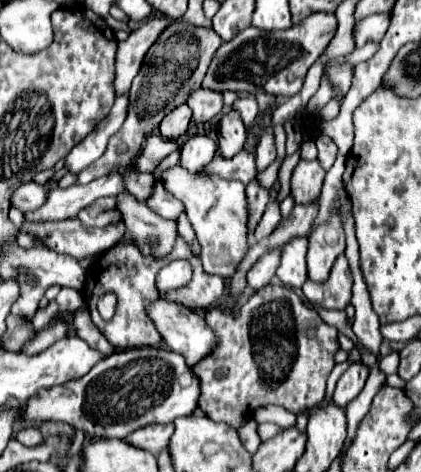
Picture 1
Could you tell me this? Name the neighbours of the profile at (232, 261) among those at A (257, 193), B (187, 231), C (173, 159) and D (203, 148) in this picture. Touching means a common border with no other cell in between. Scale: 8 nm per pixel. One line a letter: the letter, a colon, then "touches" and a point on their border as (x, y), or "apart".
A: touches (248, 208)
B: touches (195, 233)
C: touches (167, 169)
D: touches (187, 170)

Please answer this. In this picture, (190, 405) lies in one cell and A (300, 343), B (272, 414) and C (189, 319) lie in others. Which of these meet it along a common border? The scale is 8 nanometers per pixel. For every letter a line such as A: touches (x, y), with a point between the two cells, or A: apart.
A: touches (199, 384)
B: apart
C: touches (177, 353)

